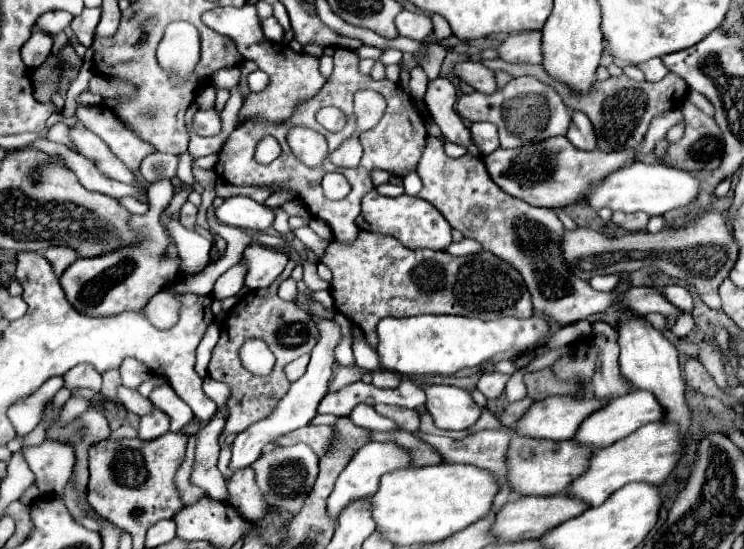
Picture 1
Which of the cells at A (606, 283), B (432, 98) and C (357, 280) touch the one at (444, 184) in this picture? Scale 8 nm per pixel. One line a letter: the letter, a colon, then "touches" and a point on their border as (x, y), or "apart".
A: touches (597, 288)
B: touches (474, 155)
C: touches (519, 273)

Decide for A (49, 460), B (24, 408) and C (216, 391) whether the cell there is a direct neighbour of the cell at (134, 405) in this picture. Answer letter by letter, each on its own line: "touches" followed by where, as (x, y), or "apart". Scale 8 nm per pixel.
A: apart
B: apart
C: apart

